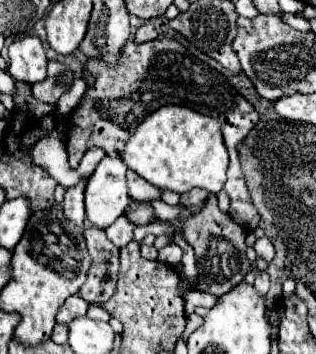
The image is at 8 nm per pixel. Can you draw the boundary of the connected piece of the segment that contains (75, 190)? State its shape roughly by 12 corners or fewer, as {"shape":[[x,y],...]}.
{"shape":[[86,180],[66,190],[64,216],[78,226],[84,222]]}

